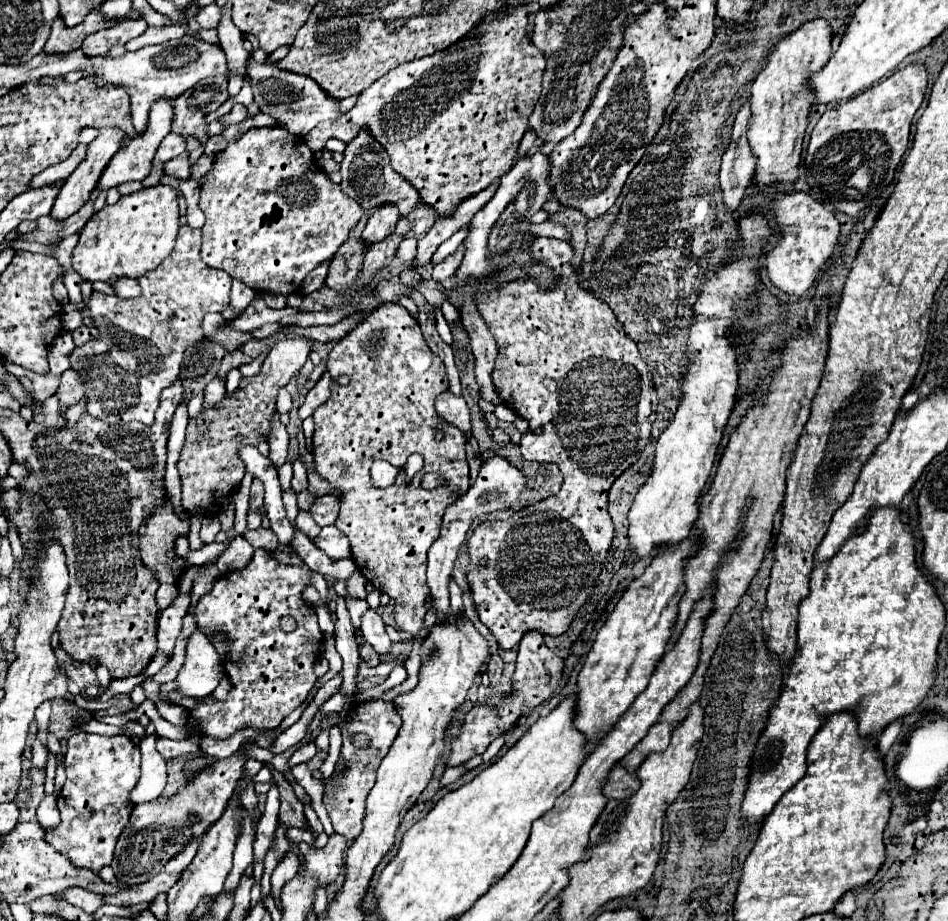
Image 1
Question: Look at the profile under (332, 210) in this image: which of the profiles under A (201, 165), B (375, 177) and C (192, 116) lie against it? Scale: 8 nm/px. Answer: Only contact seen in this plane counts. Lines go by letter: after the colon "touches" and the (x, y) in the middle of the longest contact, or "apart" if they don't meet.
A: touches (211, 166)
B: touches (350, 197)
C: apart

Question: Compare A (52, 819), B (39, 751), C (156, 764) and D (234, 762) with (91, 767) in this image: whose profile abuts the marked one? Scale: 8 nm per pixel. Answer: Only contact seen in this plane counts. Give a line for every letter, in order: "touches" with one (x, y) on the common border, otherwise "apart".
A: touches (59, 815)
B: apart
C: touches (138, 777)
D: touches (121, 833)

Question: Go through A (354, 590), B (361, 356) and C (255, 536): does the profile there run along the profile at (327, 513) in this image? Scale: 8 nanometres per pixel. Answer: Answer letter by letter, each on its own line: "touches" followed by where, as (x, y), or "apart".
A: apart
B: touches (339, 508)
C: apart

